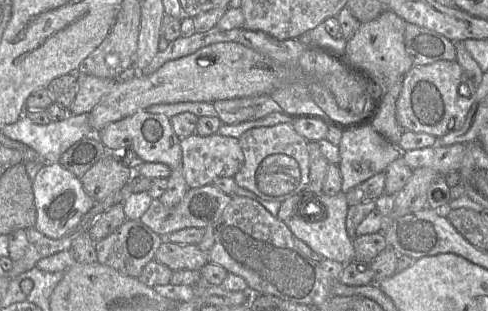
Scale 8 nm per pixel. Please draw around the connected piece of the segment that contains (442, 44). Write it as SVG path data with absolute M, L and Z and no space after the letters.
M406 23L405 48L414 66L429 65L436 61L455 61L455 43L445 36L424 27Z

